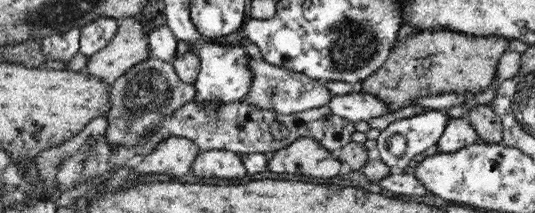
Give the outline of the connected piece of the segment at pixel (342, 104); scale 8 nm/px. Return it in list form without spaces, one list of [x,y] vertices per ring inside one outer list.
[[[358,90],[349,94],[334,95],[326,106],[334,115],[353,122],[366,121],[386,114],[386,106],[382,104],[382,100],[374,98],[374,94],[360,94]]]

